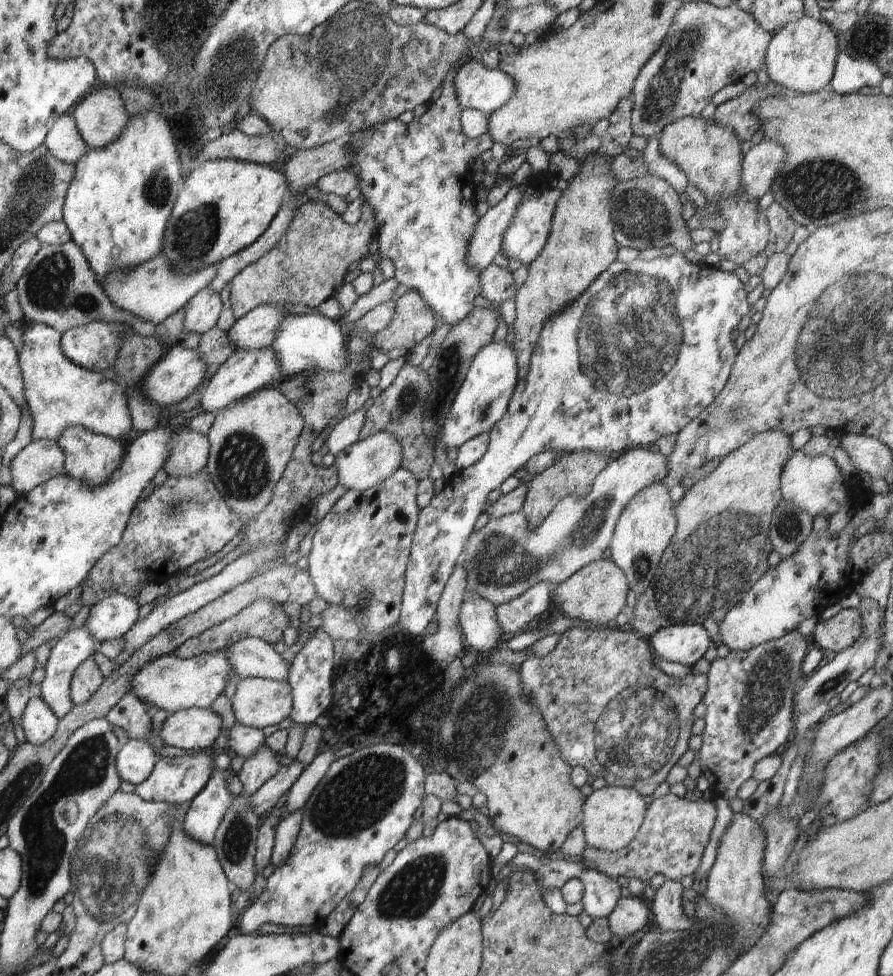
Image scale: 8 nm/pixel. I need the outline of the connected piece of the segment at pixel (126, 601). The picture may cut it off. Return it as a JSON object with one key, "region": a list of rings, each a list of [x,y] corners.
{"region":[[[112,594],[91,606],[84,626],[96,642],[102,643],[123,637],[138,622],[138,618],[140,608],[136,598]]]}

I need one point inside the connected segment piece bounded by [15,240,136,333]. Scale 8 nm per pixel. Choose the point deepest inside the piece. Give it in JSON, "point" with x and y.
{"point":[58,289]}

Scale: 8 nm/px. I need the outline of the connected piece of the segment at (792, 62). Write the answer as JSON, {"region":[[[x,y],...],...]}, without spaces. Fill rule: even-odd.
{"region":[[[804,15],[772,35],[765,54],[766,70],[770,81],[787,93],[812,94],[823,91],[830,84],[839,53],[834,28],[827,22]]]}

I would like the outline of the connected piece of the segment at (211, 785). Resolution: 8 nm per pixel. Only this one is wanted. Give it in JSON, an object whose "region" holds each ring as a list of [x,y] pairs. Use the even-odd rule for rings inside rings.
{"region":[[[216,768],[206,786],[187,804],[182,828],[192,840],[204,846],[214,842],[220,821],[234,802],[227,781],[236,775],[231,769]]]}

